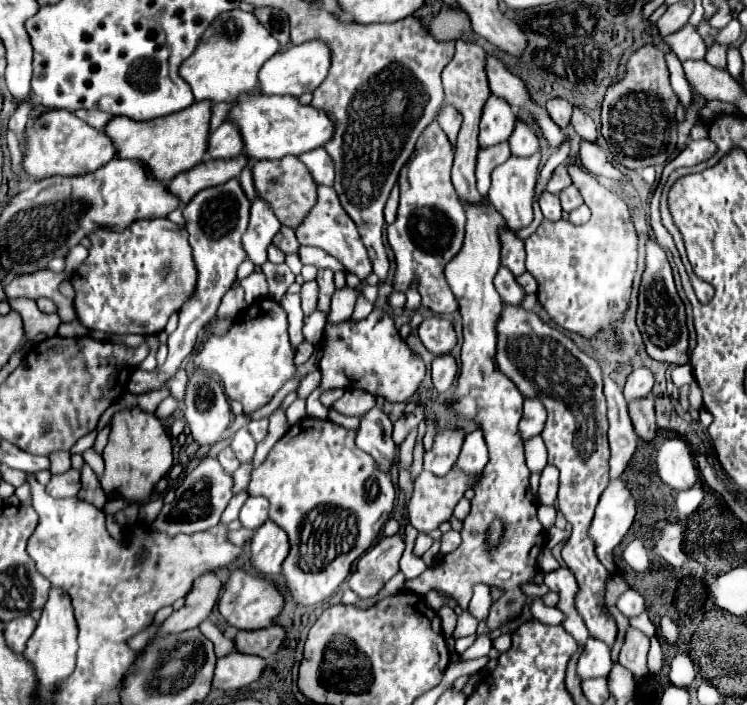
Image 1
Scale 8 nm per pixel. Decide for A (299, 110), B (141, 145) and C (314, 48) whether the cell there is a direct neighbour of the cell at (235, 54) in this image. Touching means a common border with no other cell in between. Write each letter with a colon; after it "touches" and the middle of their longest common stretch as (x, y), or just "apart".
A: touches (242, 94)
B: touches (204, 99)
C: touches (262, 66)

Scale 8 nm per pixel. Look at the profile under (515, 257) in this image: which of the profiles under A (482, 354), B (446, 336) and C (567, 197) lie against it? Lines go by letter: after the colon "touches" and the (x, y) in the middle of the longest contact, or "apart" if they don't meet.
A: touches (501, 244)
B: apart
C: apart

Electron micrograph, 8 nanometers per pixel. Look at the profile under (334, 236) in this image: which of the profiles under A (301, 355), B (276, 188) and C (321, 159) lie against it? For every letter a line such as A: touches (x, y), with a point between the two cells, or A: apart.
A: apart
B: touches (309, 209)
C: touches (324, 184)

